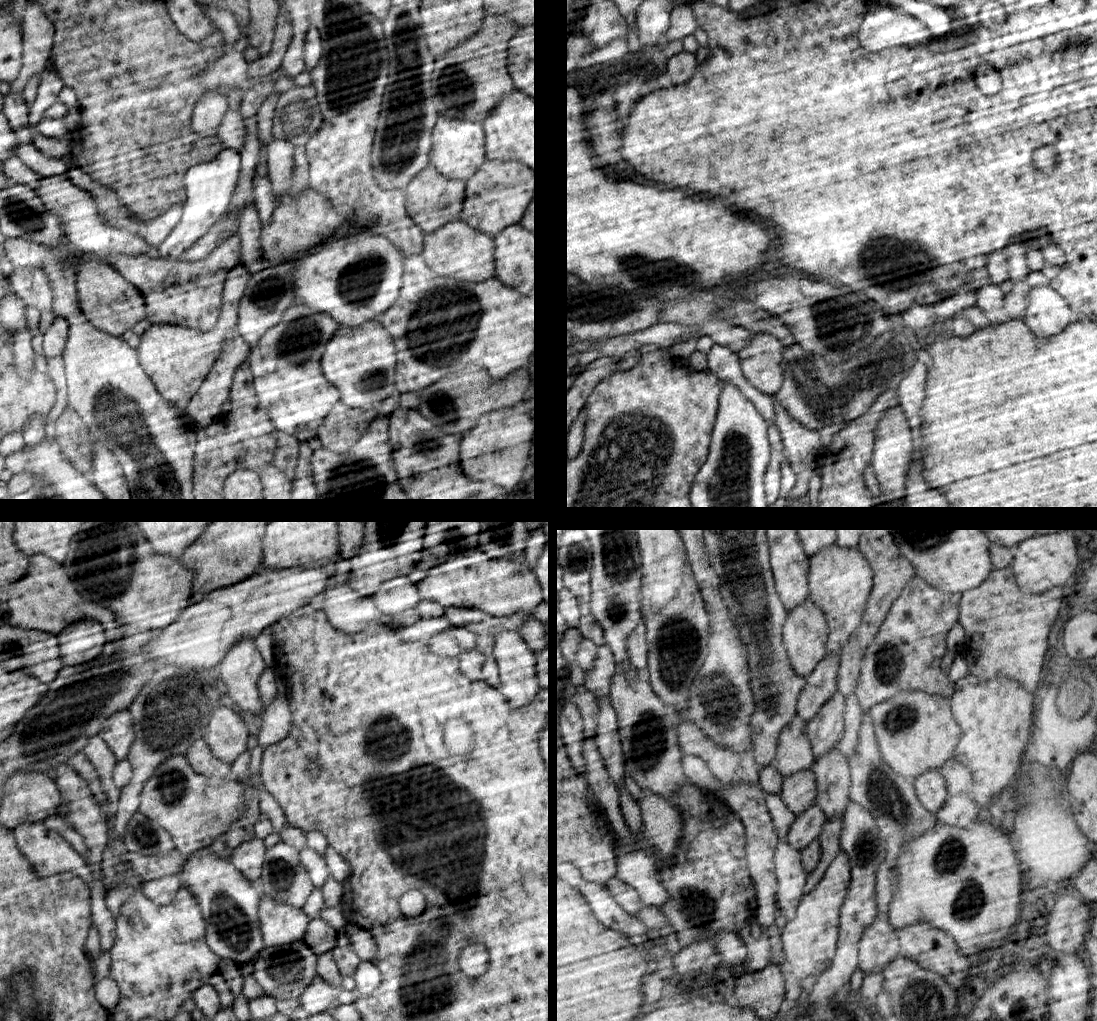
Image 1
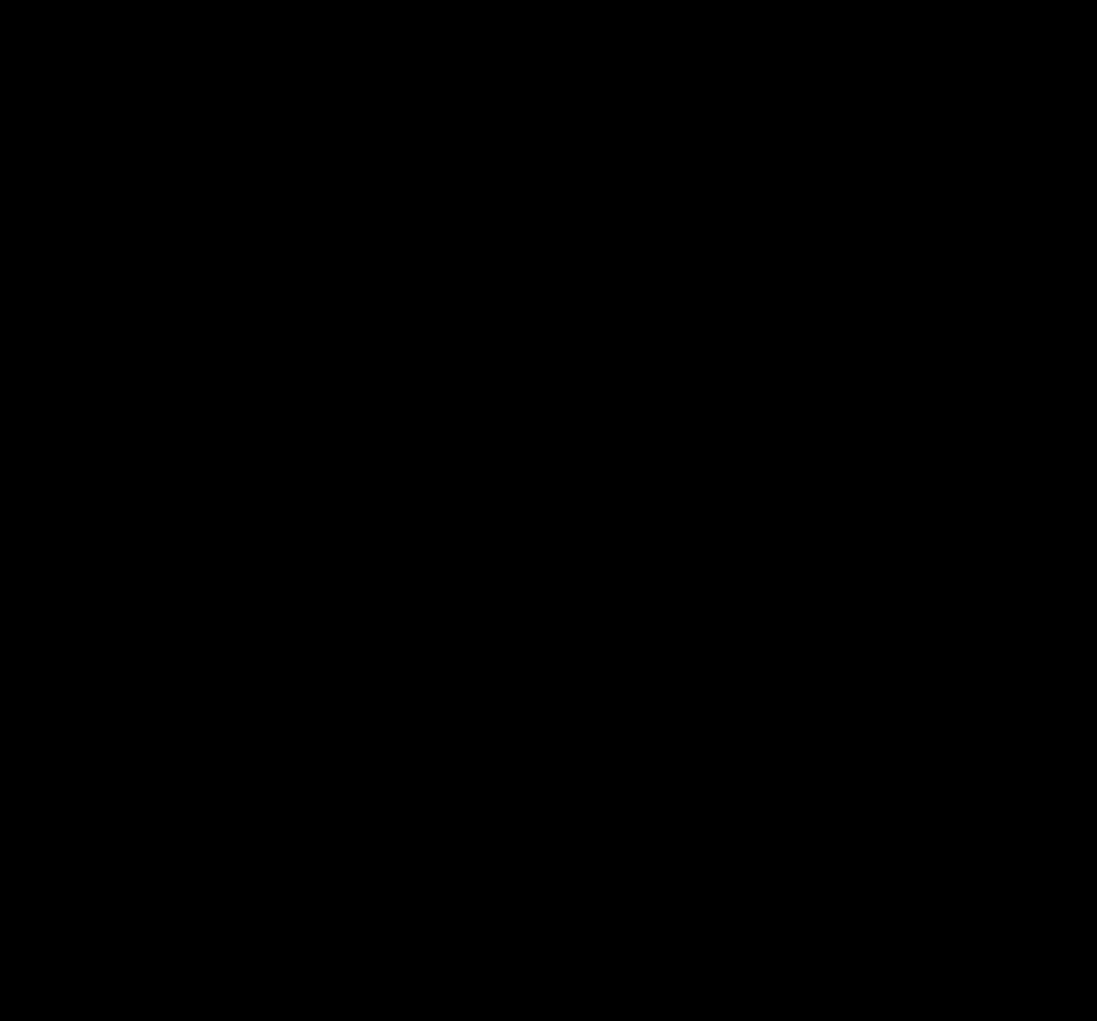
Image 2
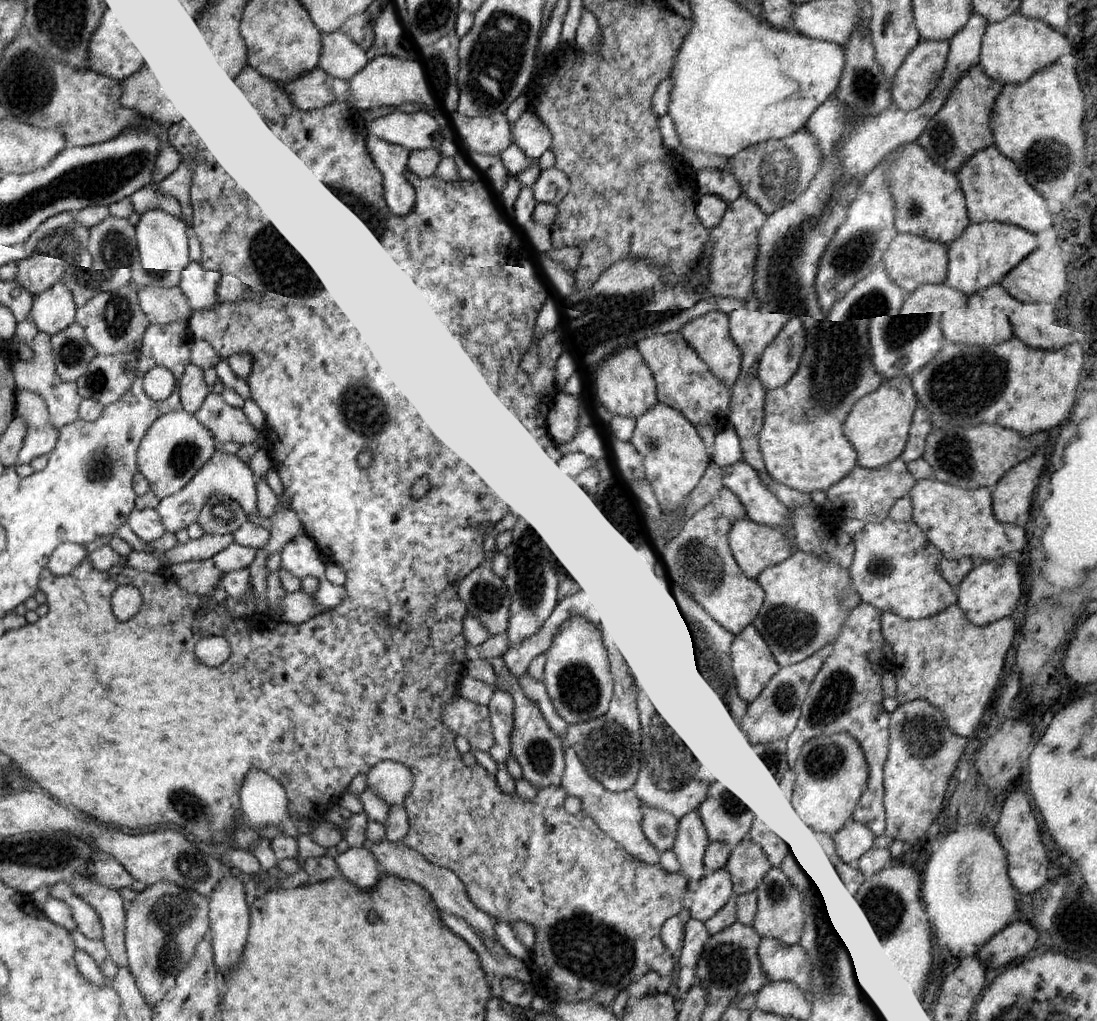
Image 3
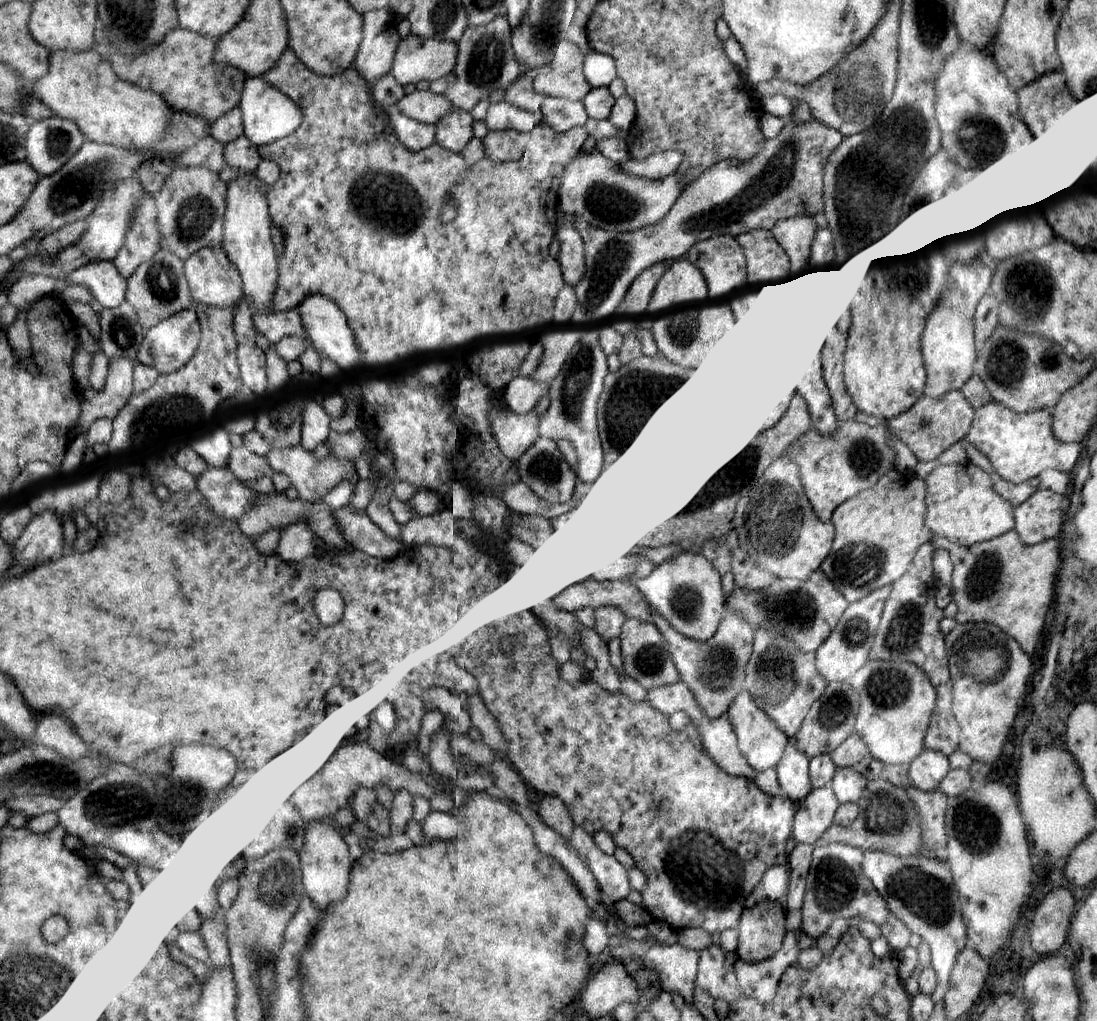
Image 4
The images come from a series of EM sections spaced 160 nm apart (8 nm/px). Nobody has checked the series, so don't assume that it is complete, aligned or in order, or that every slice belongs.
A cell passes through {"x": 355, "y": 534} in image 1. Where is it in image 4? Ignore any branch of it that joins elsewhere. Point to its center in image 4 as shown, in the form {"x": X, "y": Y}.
{"x": 381, "y": 42}

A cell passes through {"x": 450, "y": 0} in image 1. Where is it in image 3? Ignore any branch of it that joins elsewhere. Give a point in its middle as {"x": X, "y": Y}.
{"x": 915, "y": 80}

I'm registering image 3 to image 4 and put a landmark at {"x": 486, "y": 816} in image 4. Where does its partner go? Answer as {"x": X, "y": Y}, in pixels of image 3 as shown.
{"x": 377, "y": 880}

